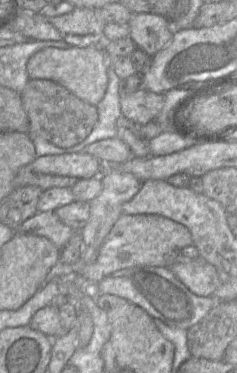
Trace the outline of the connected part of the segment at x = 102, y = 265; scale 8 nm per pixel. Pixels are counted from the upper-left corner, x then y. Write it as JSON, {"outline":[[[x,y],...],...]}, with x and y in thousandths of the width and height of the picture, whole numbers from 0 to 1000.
{"outline":[[[515,574],[443,638],[405,697],[363,708],[329,697],[312,708],[245,700],[203,727],[186,761],[300,740],[338,740],[388,772],[447,740],[574,713],[709,716],[751,700],[759,673],[814,654],[802,619],[759,598],[671,576]]]}

